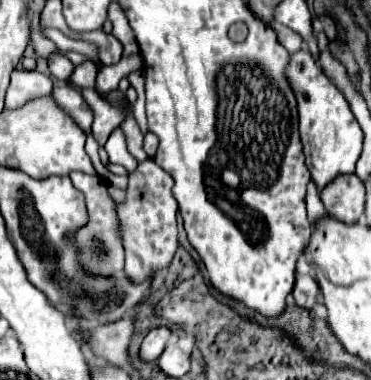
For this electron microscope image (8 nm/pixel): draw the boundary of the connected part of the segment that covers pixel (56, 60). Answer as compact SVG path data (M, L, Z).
M64 55L52 57L52 63L48 63L48 67L52 77L56 77L58 81L70 81L70 71L74 71L74 65Z

